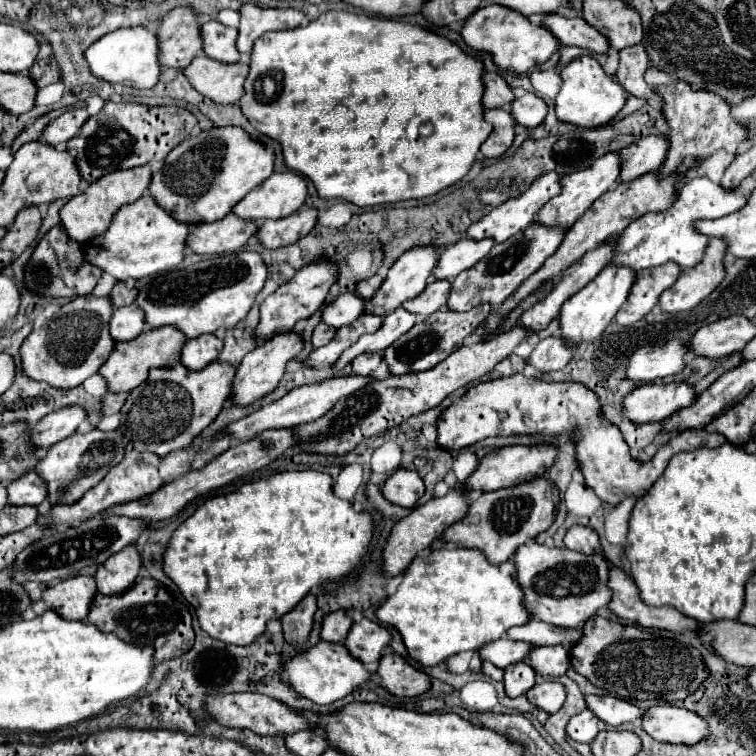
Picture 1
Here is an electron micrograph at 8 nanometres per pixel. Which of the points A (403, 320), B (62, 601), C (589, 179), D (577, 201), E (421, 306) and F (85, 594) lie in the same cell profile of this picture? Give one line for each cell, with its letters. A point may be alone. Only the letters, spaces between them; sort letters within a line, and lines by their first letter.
A
B F
C D
E

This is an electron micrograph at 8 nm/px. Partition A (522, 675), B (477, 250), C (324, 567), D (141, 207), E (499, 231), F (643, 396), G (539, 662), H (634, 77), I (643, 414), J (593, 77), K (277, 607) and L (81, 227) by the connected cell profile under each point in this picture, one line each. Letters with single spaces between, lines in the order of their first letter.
A
B
C K
D
E
F I
G
H
J
L

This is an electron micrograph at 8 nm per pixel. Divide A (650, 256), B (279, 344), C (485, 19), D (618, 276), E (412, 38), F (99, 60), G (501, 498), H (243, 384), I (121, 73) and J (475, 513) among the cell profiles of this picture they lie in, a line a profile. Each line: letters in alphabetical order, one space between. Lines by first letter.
A
B H
C
D
E
F I
G J

